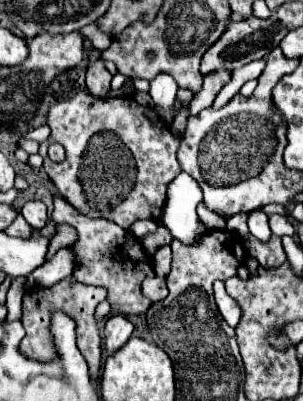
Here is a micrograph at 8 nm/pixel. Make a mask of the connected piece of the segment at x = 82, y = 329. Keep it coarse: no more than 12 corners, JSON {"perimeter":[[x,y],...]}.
{"perimeter":[[64,278],[24,294],[20,352],[58,360],[52,314],[76,320],[76,340],[96,384],[100,336],[94,308],[106,288]]}

